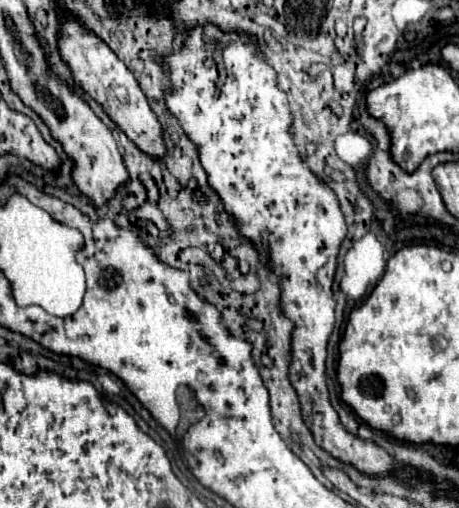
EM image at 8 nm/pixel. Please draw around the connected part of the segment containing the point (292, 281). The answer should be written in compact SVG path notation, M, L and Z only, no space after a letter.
M205 24L199 28L191 28L191 32L183 30L181 34L183 40L177 50L163 56L161 60L171 80L171 88L165 90L165 104L169 112L181 122L187 138L197 146L201 166L207 172L207 182L219 194L223 208L235 220L239 234L249 238L253 248L259 252L261 262L273 270L281 286L279 308L291 322L295 322L295 330L291 336L289 382L299 396L303 422L311 430L315 444L329 452L333 458L351 464L367 478L395 478L403 484L411 484L415 480L437 482L433 474L409 464L399 466L399 462L391 454L387 454L385 448L351 434L341 424L339 414L329 402L325 384L325 356L327 340L335 322L335 300L331 286L337 270L337 254L347 234L347 226L335 192L307 168L295 146L287 94L277 88L275 70L267 64L263 52L257 46L245 44L243 34L239 32L223 32L215 24Z

